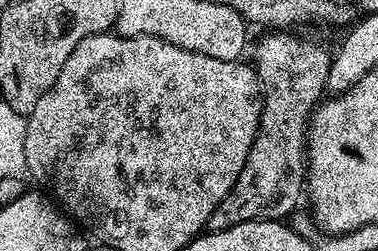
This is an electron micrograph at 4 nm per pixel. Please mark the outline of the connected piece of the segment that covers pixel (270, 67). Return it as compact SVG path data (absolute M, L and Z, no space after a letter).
M266 32L254 50L252 65L258 71L258 85L262 91L262 115L256 132L256 140L248 152L248 160L236 180L233 190L212 212L209 229L227 230L245 222L273 222L293 215L298 201L304 198L306 181L306 147L308 123L319 102L327 93L326 81L330 71L331 51L325 50L310 38L297 38L294 32Z

